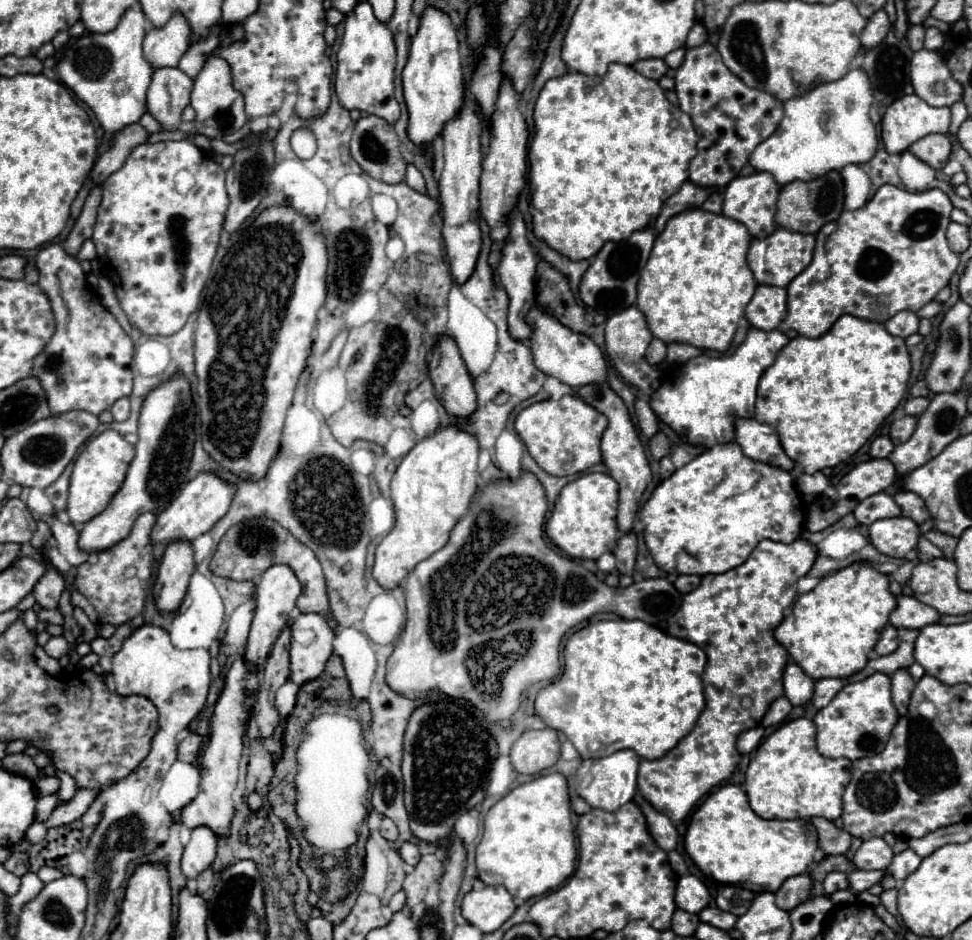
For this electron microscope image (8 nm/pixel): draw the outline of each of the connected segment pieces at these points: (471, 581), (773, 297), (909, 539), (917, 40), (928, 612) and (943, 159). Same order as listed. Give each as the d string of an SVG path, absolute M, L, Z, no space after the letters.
M521 471L515 479L495 479L473 495L467 515L455 523L447 545L421 561L403 581L407 623L387 659L385 677L395 693L407 699L423 699L439 691L451 699L473 703L485 721L511 727L521 695L535 683L551 681L561 673L559 647L571 627L605 611L617 613L623 619L641 619L657 625L679 609L681 593L667 579L643 579L629 587L609 587L575 559L555 551L545 541L541 525L545 513L545 489L529 471Z
M759 285L745 309L747 321L763 331L773 331L787 315L787 291L773 285Z
M909 517L879 519L869 527L869 541L889 557L905 557L917 547L919 527Z
M909 25L907 31L907 41L913 51L923 49L923 39L925 39L925 27L923 25Z
M901 595L897 597L897 607L891 613L889 621L895 627L907 627L907 629L921 629L925 625L933 625L939 621L939 611L923 605L921 601L917 601L915 597L907 597Z
M931 134L915 141L909 151L933 169L943 169L951 155L951 141L946 134Z

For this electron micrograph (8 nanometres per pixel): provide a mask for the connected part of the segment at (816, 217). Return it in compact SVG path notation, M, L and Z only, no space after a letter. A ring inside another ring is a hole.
M831 171L825 177L813 181L793 181L781 187L775 223L783 229L797 231L797 233L817 233L825 223L835 221L835 217L843 211L843 179L839 171Z

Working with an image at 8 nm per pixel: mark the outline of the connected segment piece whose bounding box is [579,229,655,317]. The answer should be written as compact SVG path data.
M645 229L645 231L635 231L627 241L605 243L581 279L581 285L579 285L581 301L587 307L597 309L605 317L635 305L637 281L653 249L653 241L655 241L655 233L651 229Z

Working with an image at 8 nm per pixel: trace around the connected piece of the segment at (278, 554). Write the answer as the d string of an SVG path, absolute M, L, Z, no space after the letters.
M249 517L237 525L233 525L219 541L217 551L209 563L209 569L217 577L227 577L233 581L257 581L273 565L291 567L293 573L297 575L299 583L303 585L303 591L297 599L297 607L303 613L323 613L329 619L331 627L335 627L335 621L331 621L331 613L329 613L329 605L327 605L325 575L323 575L319 559L307 545L303 545L285 527L281 527L277 521L273 521L269 517Z

